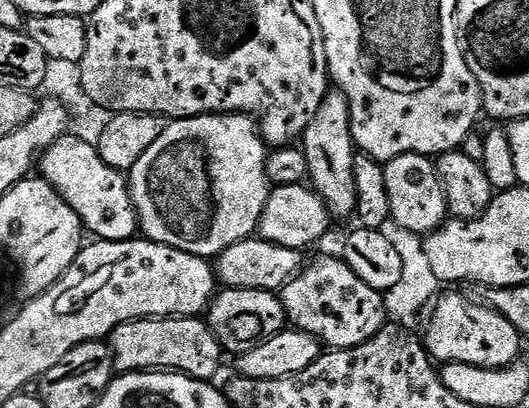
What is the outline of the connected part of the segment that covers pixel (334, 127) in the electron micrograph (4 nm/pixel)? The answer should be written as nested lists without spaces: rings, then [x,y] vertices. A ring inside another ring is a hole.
[[[327,91],[326,97],[320,102],[320,110],[316,110],[316,118],[308,122],[300,137],[300,147],[304,158],[308,158],[309,187],[318,193],[335,221],[346,220],[349,216],[351,219],[356,213],[356,149],[350,133],[350,107],[342,92]]]

